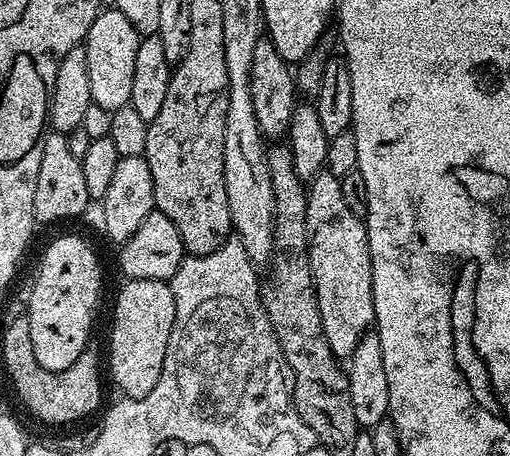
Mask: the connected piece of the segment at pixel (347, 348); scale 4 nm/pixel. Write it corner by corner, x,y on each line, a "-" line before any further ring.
324,172
310,179
307,186
307,237
317,304
321,308
321,324
325,328
325,340
329,340
329,348
335,353
336,358
350,359
351,353
372,329
375,321
373,272
367,239
367,223
364,219
355,216
345,204
342,184
337,176

